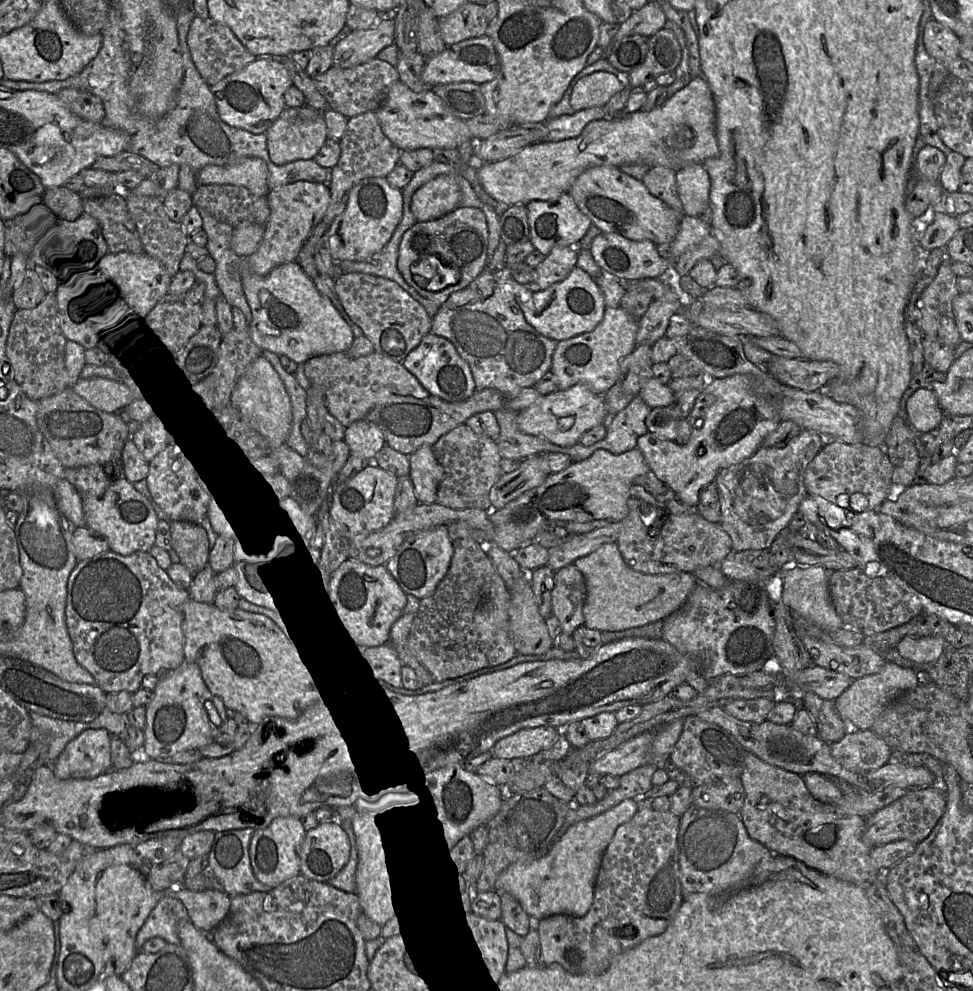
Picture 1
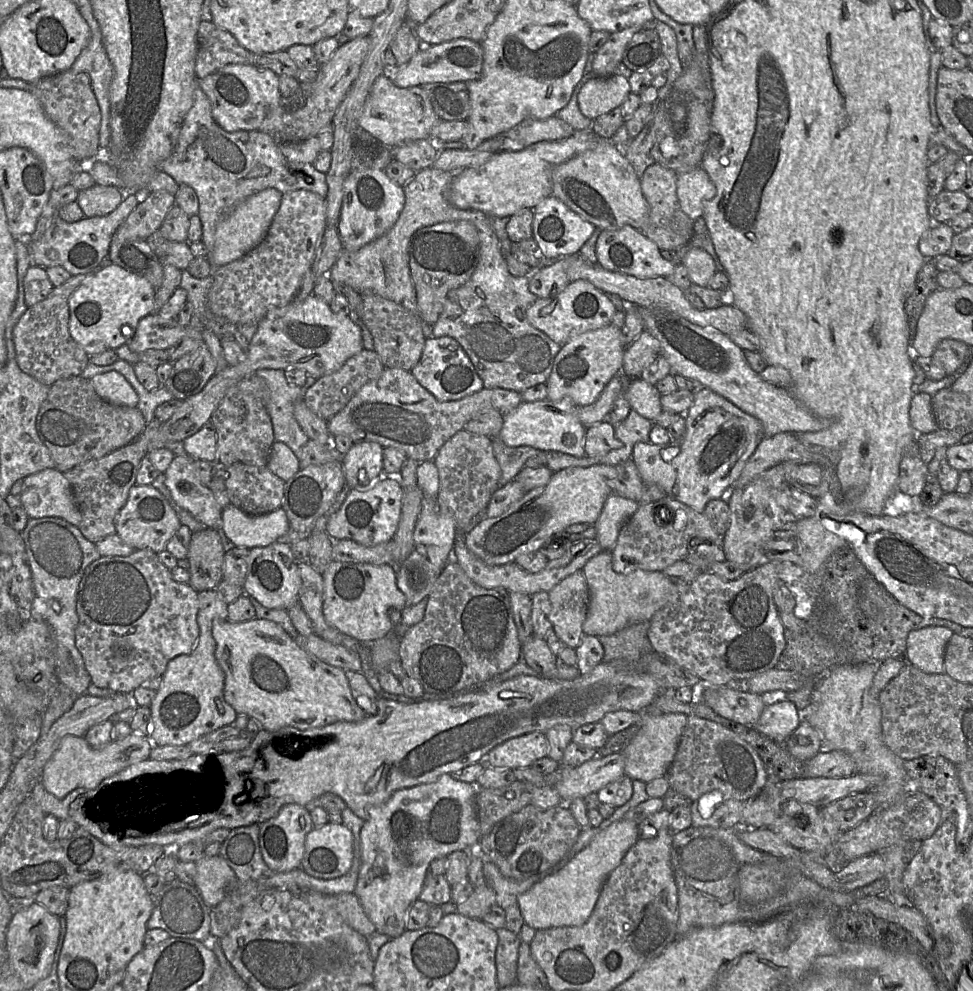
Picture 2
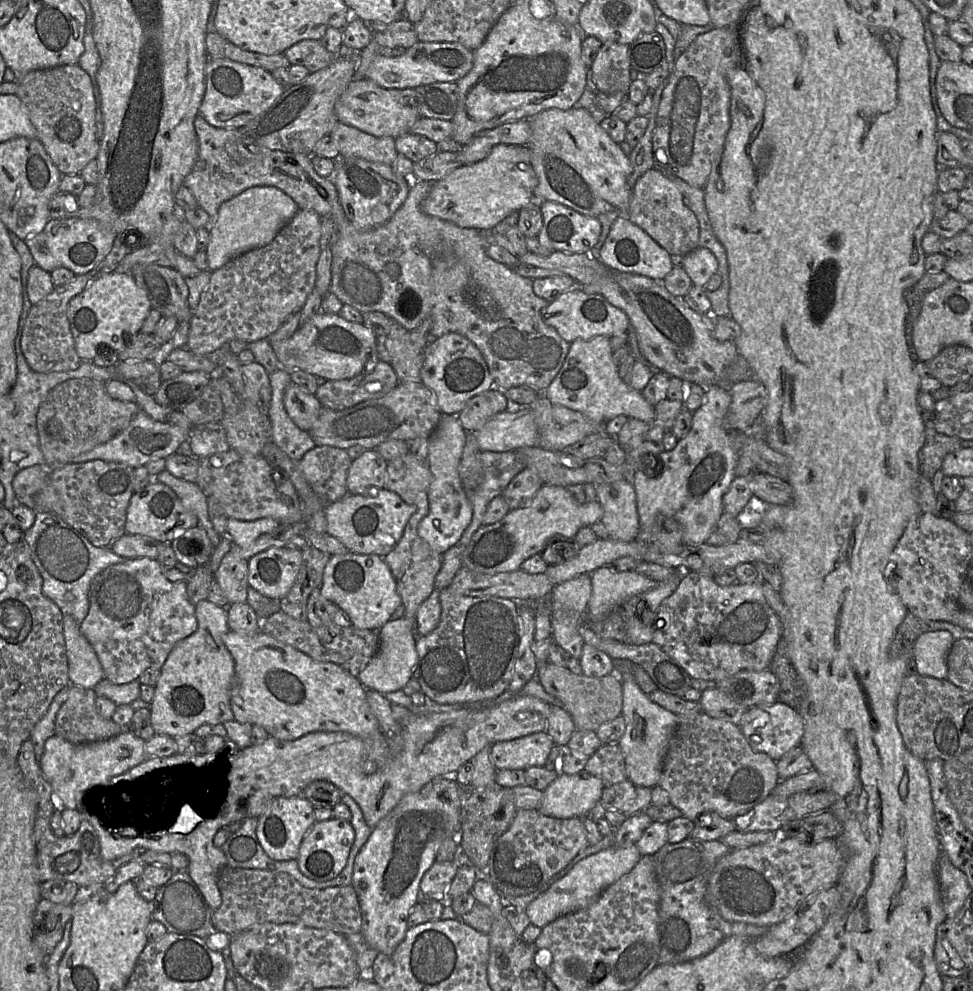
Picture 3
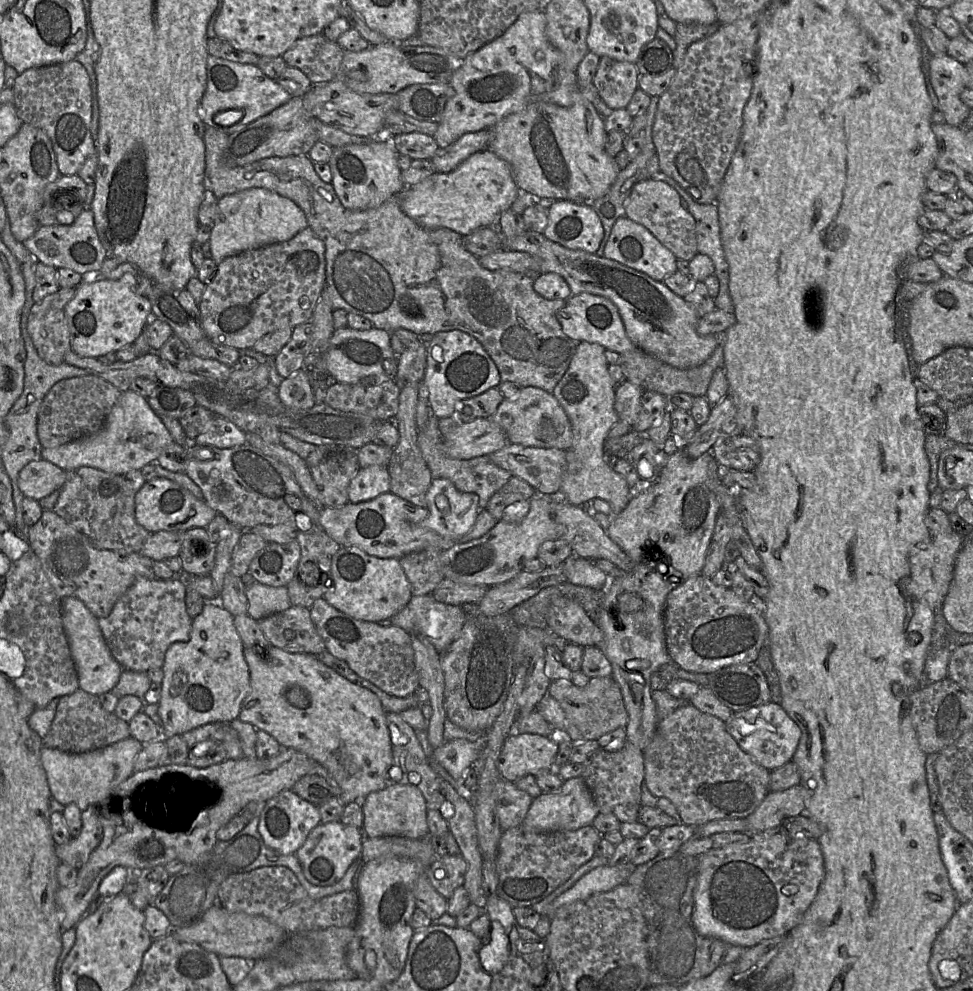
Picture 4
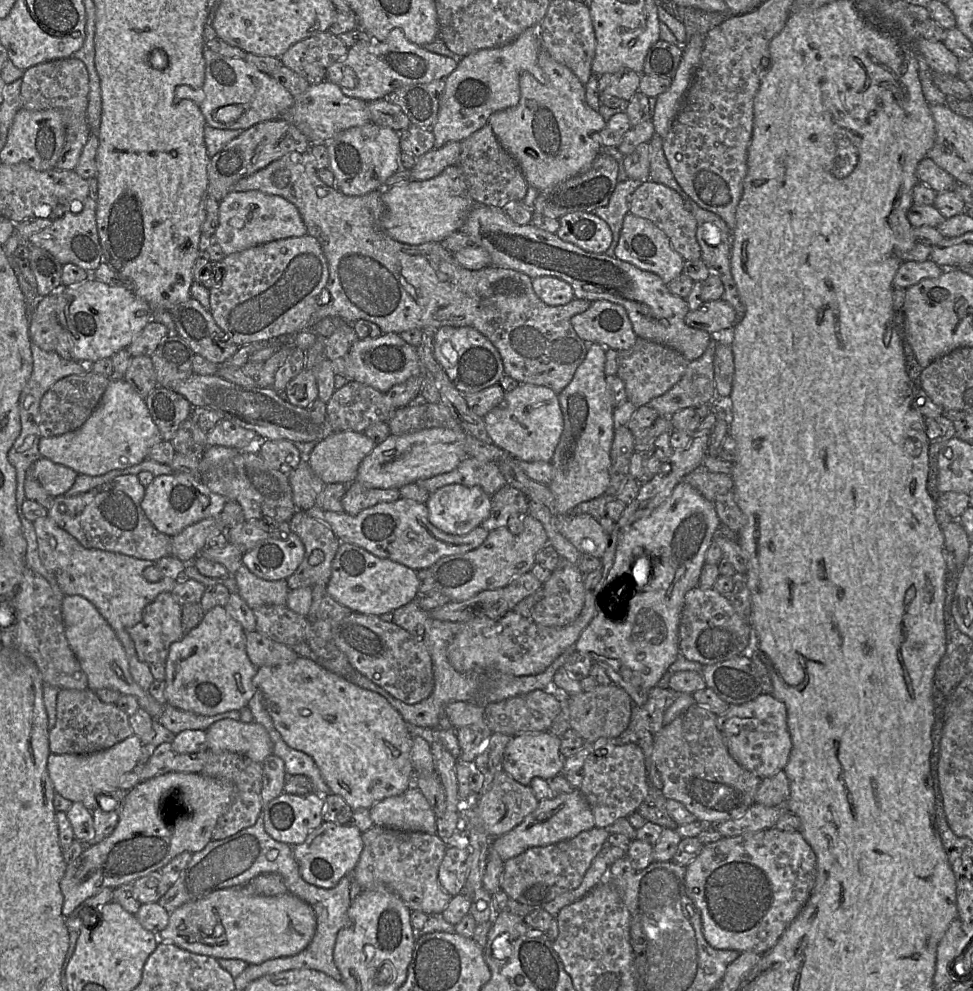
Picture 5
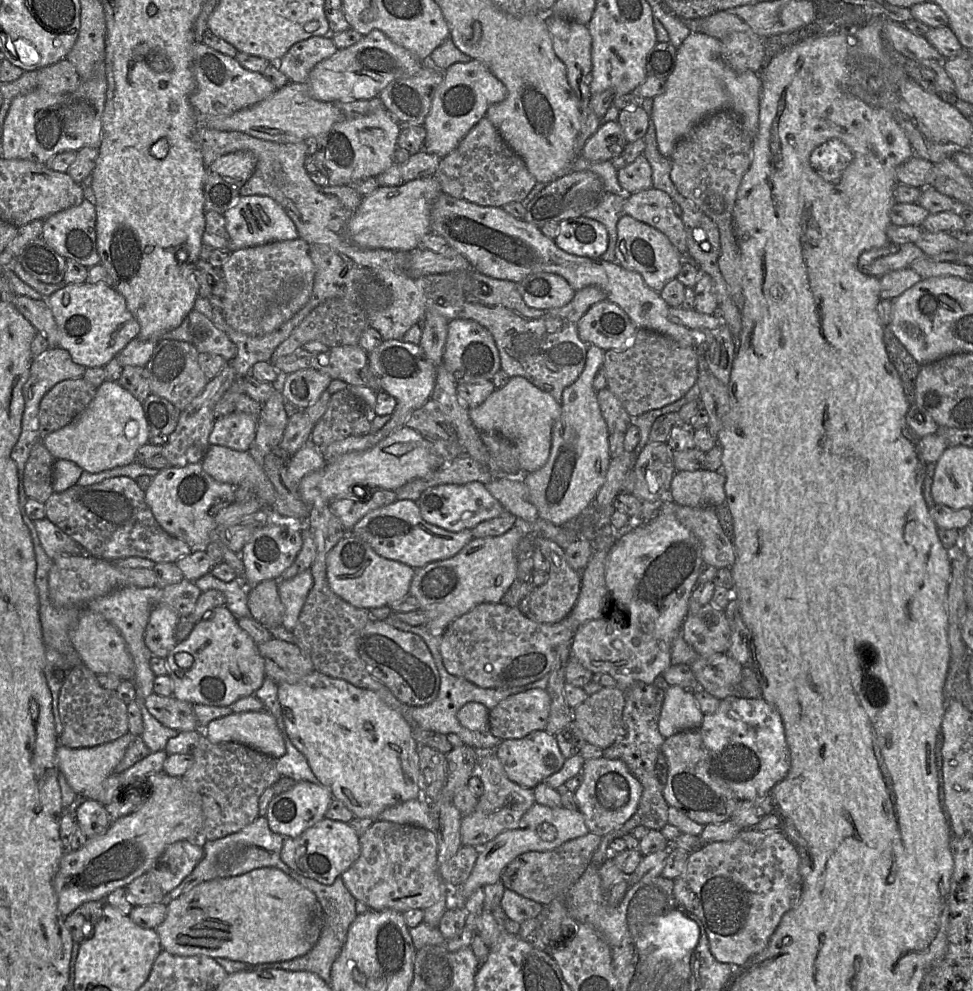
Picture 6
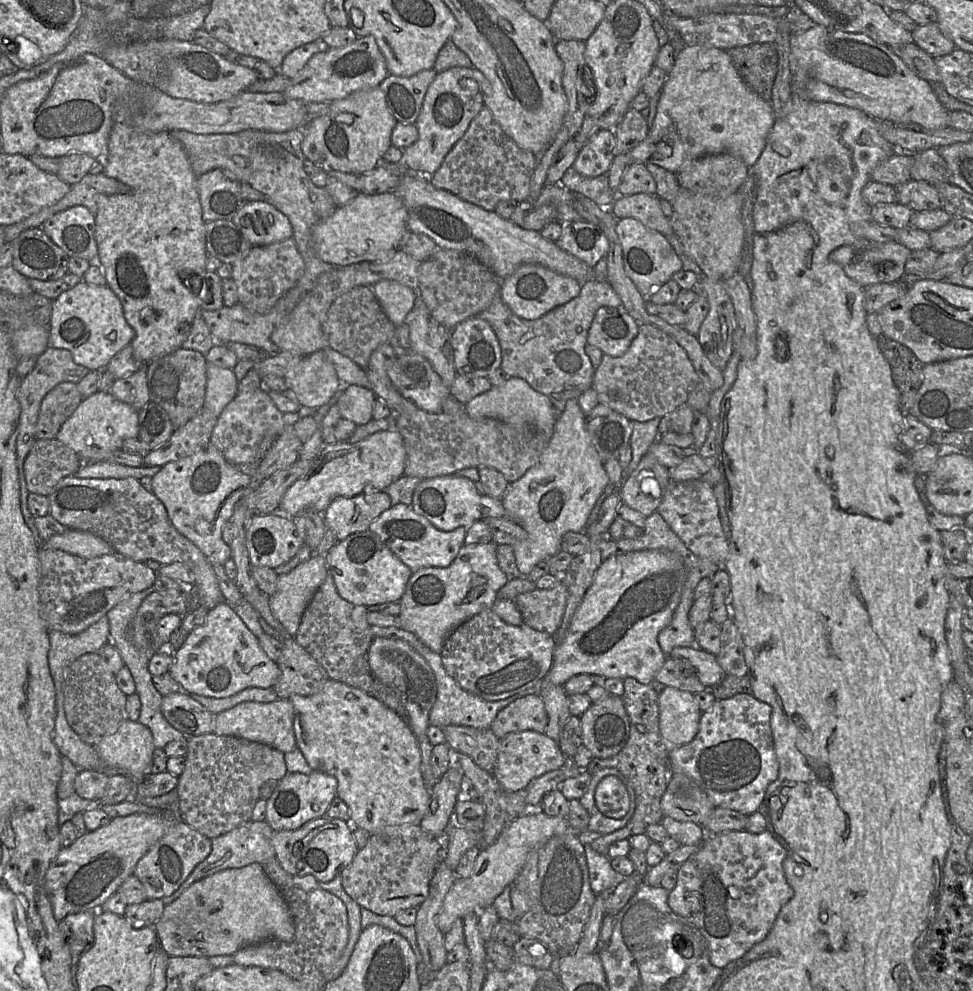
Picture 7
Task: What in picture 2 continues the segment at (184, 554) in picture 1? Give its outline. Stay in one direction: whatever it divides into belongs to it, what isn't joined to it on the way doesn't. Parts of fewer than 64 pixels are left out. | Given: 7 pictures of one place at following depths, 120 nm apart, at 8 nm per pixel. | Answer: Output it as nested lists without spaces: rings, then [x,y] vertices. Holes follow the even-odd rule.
[[[215,529],[193,532],[188,547],[189,585],[196,591],[215,589],[223,579],[224,550]]]

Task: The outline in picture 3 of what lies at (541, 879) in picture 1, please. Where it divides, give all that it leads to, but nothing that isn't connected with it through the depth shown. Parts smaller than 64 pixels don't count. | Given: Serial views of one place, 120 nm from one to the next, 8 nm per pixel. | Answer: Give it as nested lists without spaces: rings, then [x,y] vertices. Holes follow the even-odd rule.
[[[633,844],[629,846],[613,845],[583,858],[566,875],[540,892],[528,904],[524,911],[530,919],[530,923],[543,928],[559,917],[587,908],[600,897],[607,887],[630,872],[641,856],[636,844]]]

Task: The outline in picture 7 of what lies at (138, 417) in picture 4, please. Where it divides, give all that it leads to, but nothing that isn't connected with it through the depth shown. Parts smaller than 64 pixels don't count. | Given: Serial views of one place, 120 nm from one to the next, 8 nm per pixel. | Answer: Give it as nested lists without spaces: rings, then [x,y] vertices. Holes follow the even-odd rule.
[[[97,391],[83,399],[63,423],[56,439],[71,448],[81,460],[101,460],[108,453],[121,450],[124,440],[138,437],[138,412],[129,404],[116,399],[111,393]]]

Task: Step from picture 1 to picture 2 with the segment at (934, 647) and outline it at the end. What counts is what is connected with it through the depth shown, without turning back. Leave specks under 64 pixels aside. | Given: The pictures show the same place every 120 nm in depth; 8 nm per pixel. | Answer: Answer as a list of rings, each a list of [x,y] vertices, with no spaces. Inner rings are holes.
[[[945,627],[911,631],[903,659],[926,674],[945,674],[944,656],[953,632]]]

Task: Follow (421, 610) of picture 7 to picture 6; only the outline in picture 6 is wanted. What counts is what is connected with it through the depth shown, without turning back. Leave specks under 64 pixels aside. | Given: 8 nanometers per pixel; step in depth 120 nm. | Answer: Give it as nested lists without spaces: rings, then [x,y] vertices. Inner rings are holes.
[[[514,525],[499,536],[473,538],[455,556],[415,569],[410,595],[418,600],[419,610],[426,612],[429,621],[425,626],[431,634],[442,636],[455,619],[479,604],[501,602],[517,580],[517,547],[524,536]]]

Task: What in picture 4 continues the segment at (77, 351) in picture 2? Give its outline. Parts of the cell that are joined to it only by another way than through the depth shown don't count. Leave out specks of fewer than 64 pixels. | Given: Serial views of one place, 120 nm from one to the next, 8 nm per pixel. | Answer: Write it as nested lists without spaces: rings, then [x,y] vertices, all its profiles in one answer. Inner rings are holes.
[[[59,288],[34,303],[28,316],[27,330],[37,353],[51,365],[65,363],[65,355],[71,349],[65,308],[76,288]]]

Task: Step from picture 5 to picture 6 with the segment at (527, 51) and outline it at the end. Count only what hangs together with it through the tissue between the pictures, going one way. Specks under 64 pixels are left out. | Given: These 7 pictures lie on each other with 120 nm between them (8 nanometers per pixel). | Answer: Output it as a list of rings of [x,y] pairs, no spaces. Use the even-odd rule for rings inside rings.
[[[471,59],[467,63],[456,63],[443,72],[443,81],[437,87],[430,111],[423,124],[426,138],[420,151],[435,154],[441,159],[451,153],[468,132],[486,115],[490,105],[499,103],[507,97],[505,85],[481,61]]]

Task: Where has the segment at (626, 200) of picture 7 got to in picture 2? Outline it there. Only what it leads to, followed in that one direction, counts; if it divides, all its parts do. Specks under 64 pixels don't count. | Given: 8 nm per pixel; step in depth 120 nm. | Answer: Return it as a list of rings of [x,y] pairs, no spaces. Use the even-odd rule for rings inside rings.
[[[655,163],[640,179],[642,193],[649,205],[649,216],[641,232],[654,241],[660,250],[678,250],[687,245],[694,235],[694,220],[681,209],[677,197],[678,173]]]

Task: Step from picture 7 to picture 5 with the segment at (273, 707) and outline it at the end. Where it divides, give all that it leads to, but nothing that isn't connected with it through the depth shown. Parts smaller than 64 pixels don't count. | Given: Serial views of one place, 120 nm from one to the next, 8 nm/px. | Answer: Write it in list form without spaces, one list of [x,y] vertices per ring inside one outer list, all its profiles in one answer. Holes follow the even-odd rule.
[[[230,718],[213,723],[207,730],[208,749],[213,753],[235,752],[262,763],[273,753],[273,743],[266,728],[253,721],[250,723]]]

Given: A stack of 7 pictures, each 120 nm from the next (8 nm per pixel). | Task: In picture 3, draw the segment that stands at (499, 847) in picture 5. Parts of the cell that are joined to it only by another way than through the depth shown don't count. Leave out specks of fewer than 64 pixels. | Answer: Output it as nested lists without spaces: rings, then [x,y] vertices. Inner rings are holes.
[[[582,770],[575,774],[559,772],[557,778],[543,790],[539,810],[561,819],[583,818],[600,801],[602,780]]]

